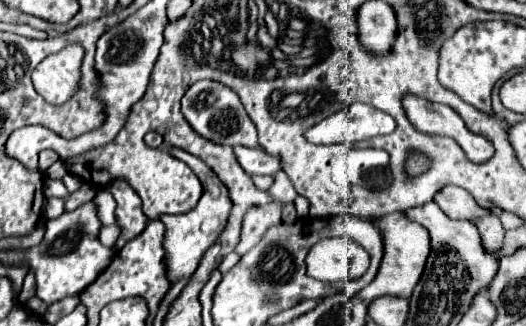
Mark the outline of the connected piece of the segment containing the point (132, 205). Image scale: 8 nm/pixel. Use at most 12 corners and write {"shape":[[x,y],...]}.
{"shape":[[124,180],[108,185],[116,200],[118,252],[146,226],[138,194]]}

